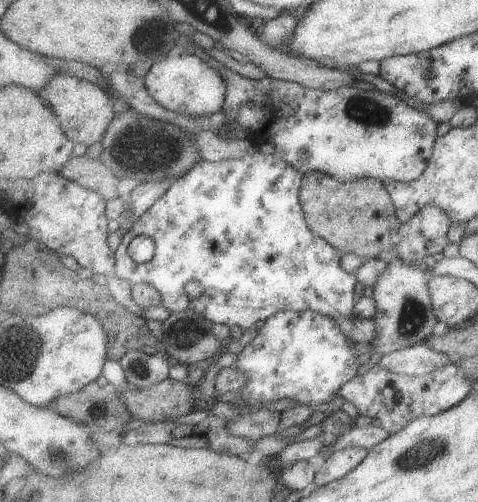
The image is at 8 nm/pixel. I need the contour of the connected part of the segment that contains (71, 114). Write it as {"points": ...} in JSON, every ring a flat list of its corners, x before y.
{"points":[[62,73,54,76,52,82,49,82,46,88,42,88,39,94,57,114,66,136,86,146,92,146,96,142,102,143,110,122,116,116,114,101,102,87,74,75]]}

